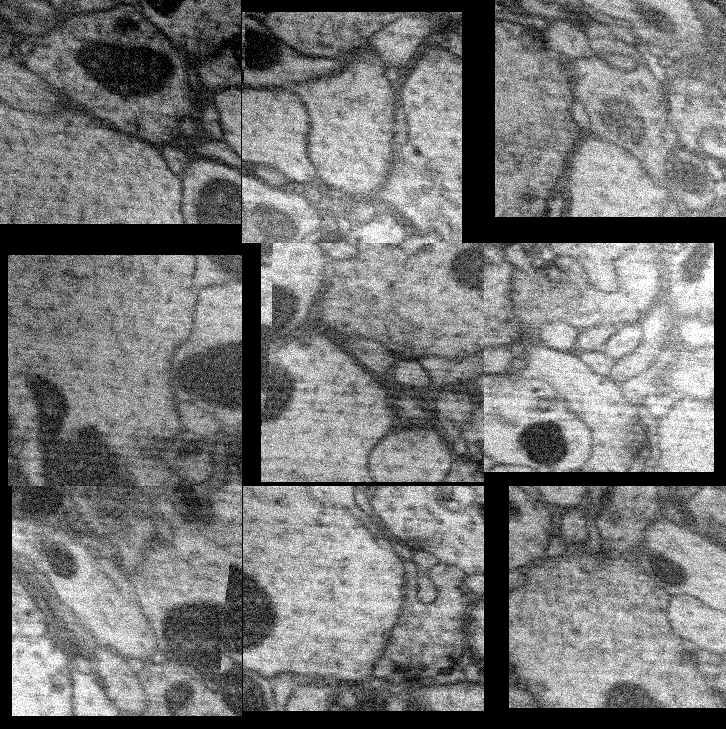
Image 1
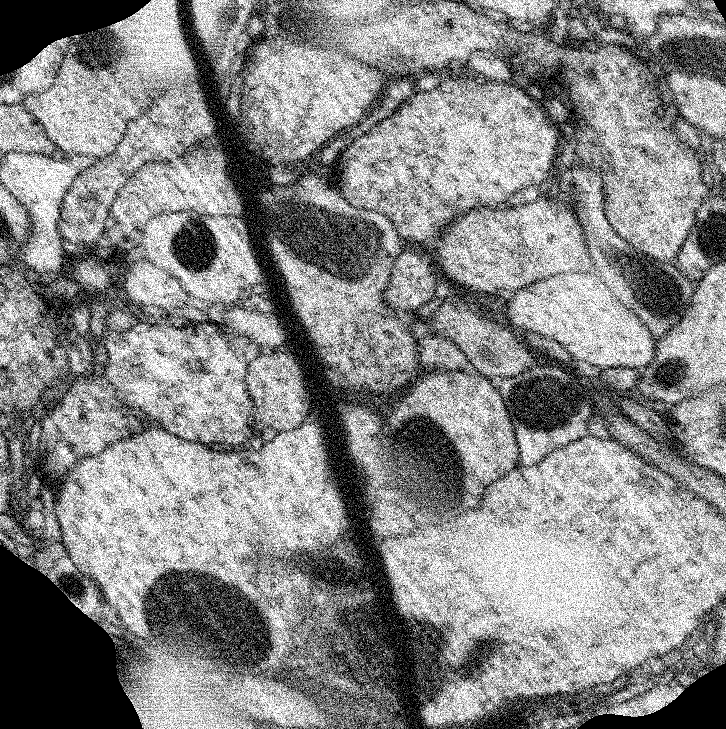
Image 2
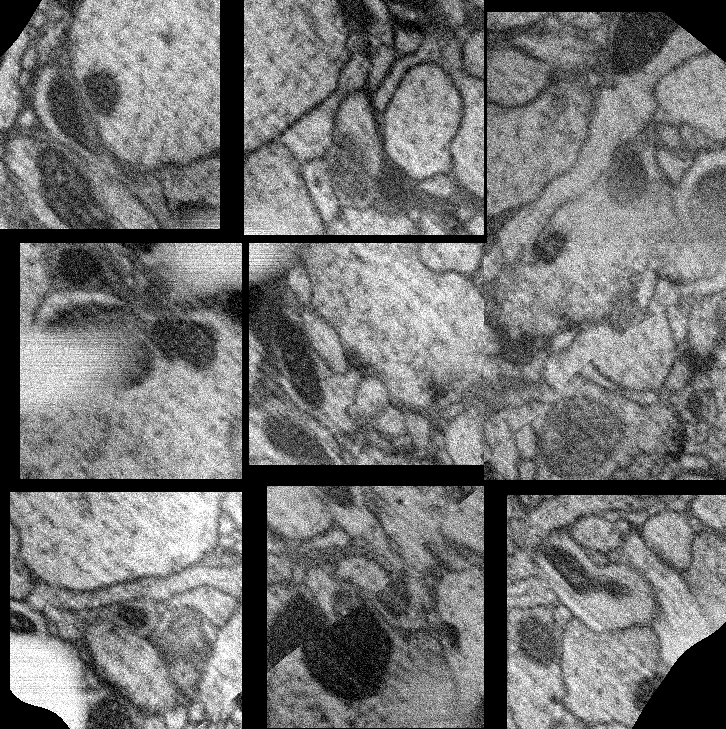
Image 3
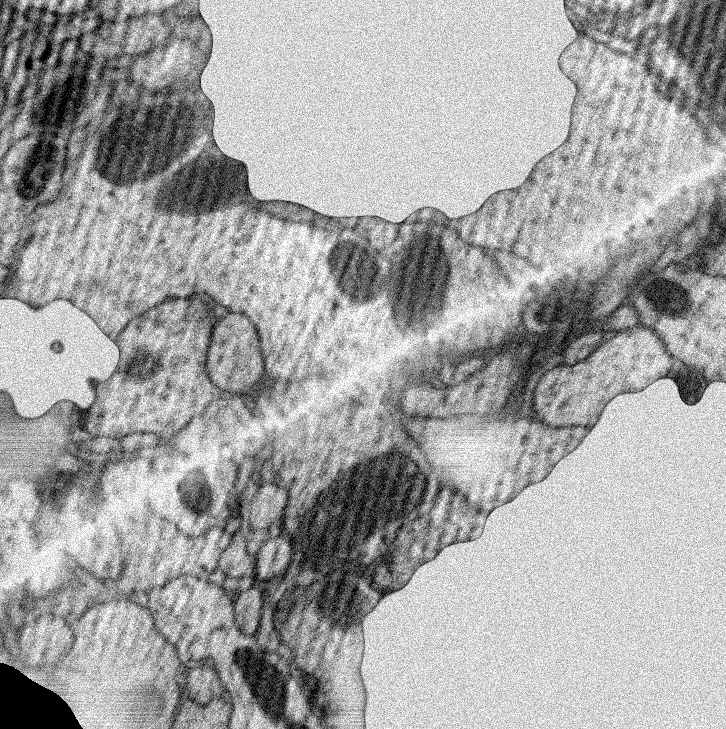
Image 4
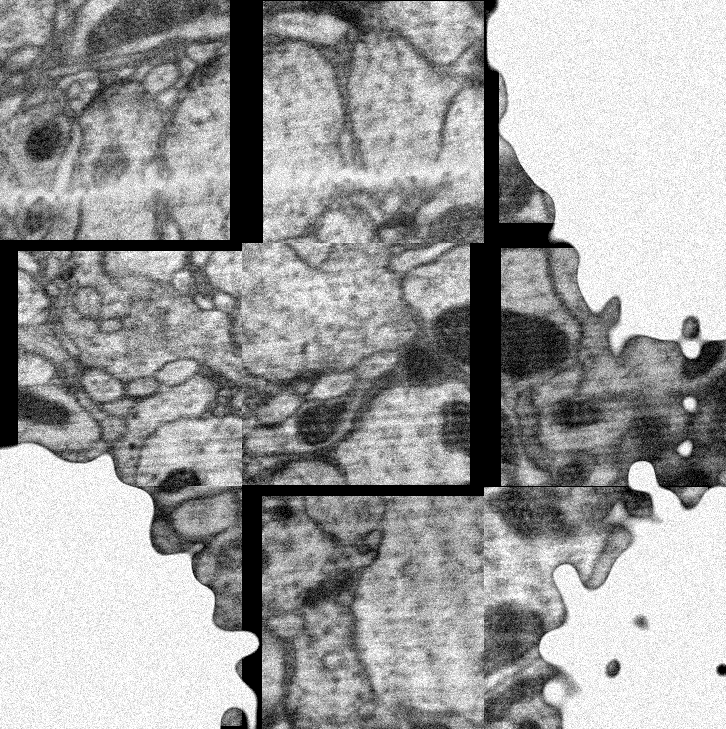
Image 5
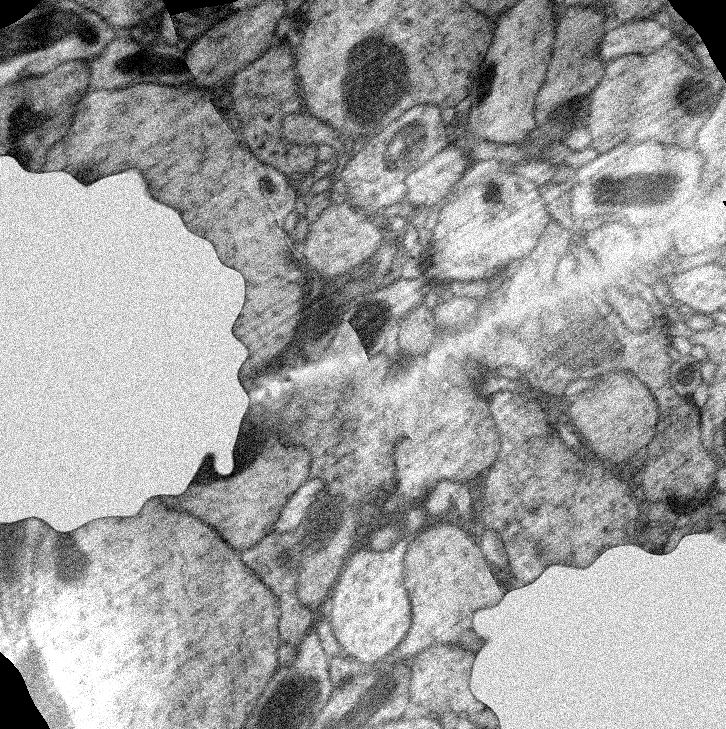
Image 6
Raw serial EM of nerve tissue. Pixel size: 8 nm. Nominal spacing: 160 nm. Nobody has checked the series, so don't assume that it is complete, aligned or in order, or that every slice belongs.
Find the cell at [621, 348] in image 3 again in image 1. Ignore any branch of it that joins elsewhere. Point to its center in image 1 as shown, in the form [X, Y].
[615, 206]

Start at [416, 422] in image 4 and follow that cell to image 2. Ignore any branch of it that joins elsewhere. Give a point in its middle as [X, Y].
[410, 285]

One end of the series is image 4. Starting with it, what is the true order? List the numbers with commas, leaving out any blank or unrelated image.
4, 2, 1, 5, 6, 3

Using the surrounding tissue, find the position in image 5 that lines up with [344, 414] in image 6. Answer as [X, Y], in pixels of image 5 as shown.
[362, 304]

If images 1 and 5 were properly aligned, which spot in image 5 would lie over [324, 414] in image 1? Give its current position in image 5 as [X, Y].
[396, 438]

